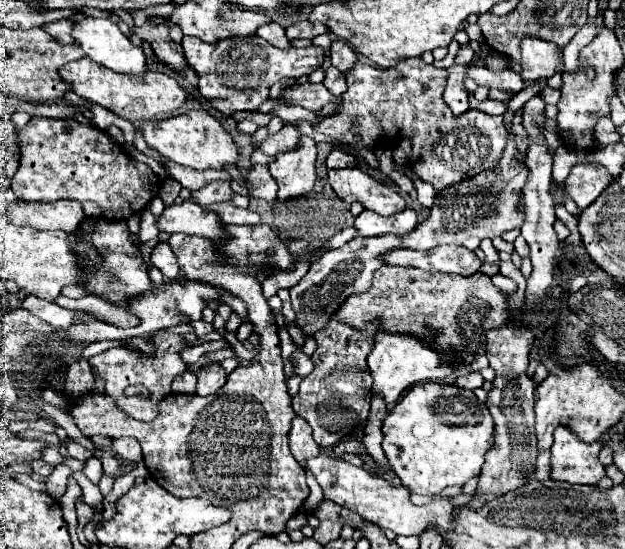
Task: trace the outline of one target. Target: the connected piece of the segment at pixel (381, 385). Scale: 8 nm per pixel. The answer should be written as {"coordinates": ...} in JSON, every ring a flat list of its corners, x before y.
{"coordinates":[[379,331,375,337,375,347,367,357,367,363,373,373,373,391,375,395,383,395,387,405,395,403,407,387,419,381,443,381,453,375,451,363,445,361,437,349,433,349,421,337,409,333]]}

